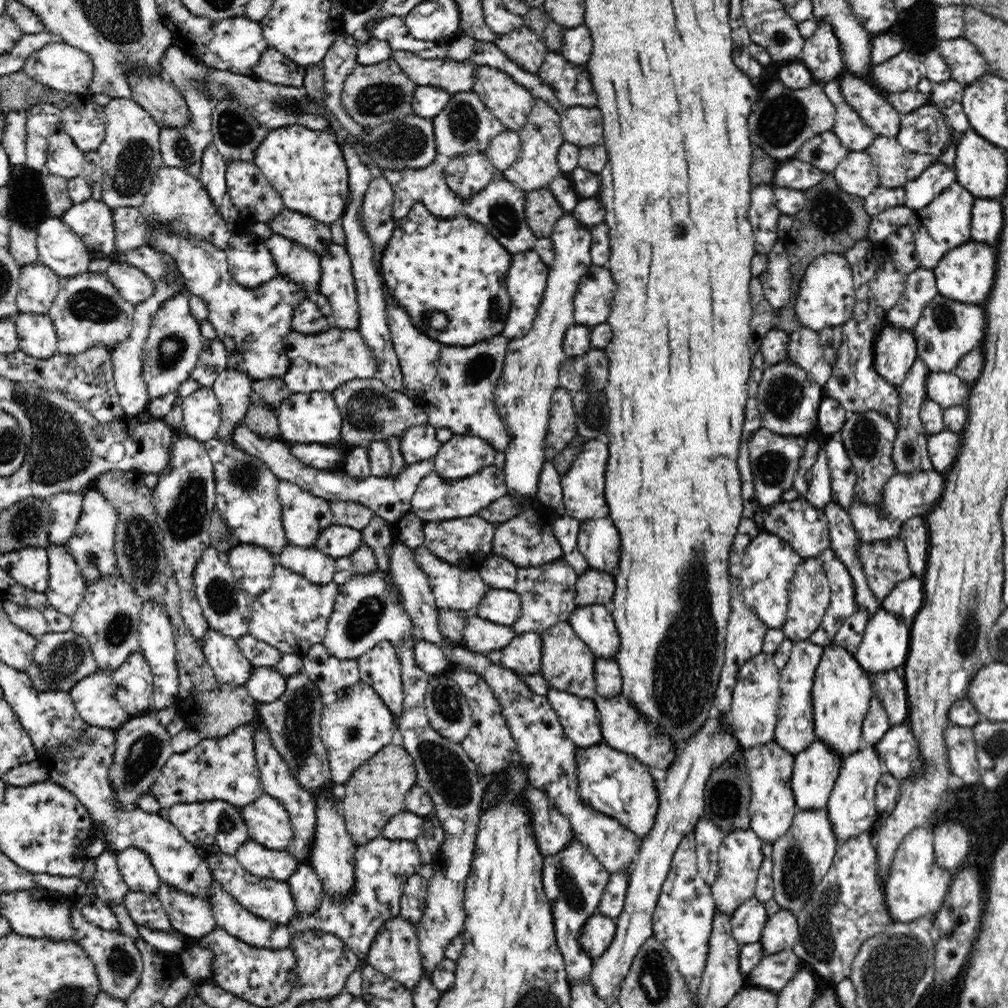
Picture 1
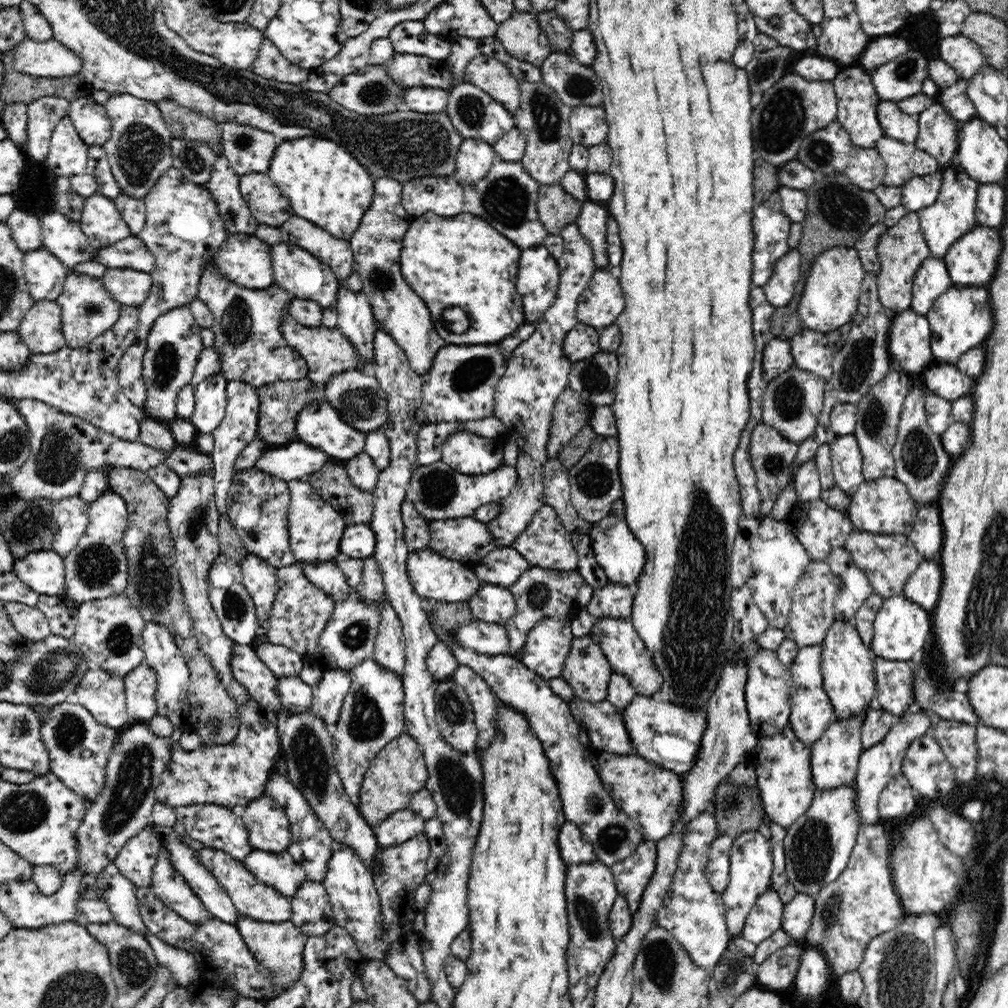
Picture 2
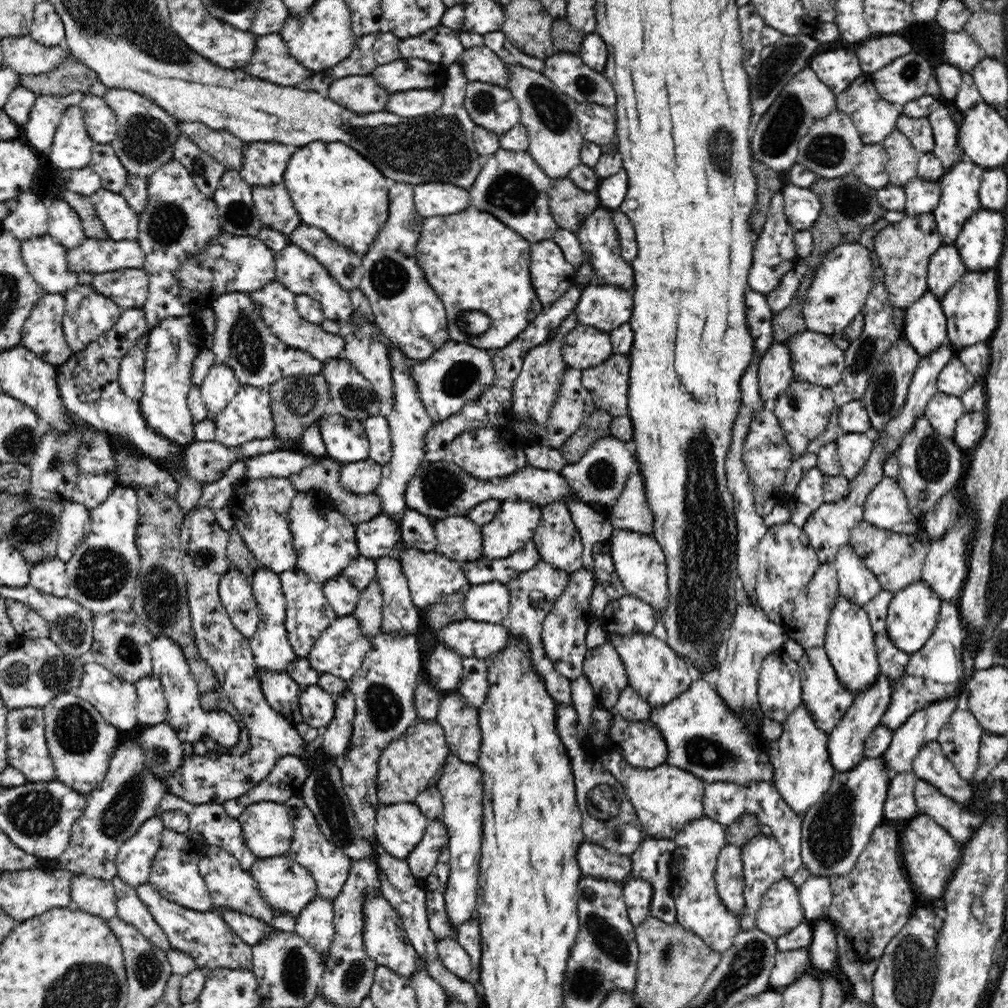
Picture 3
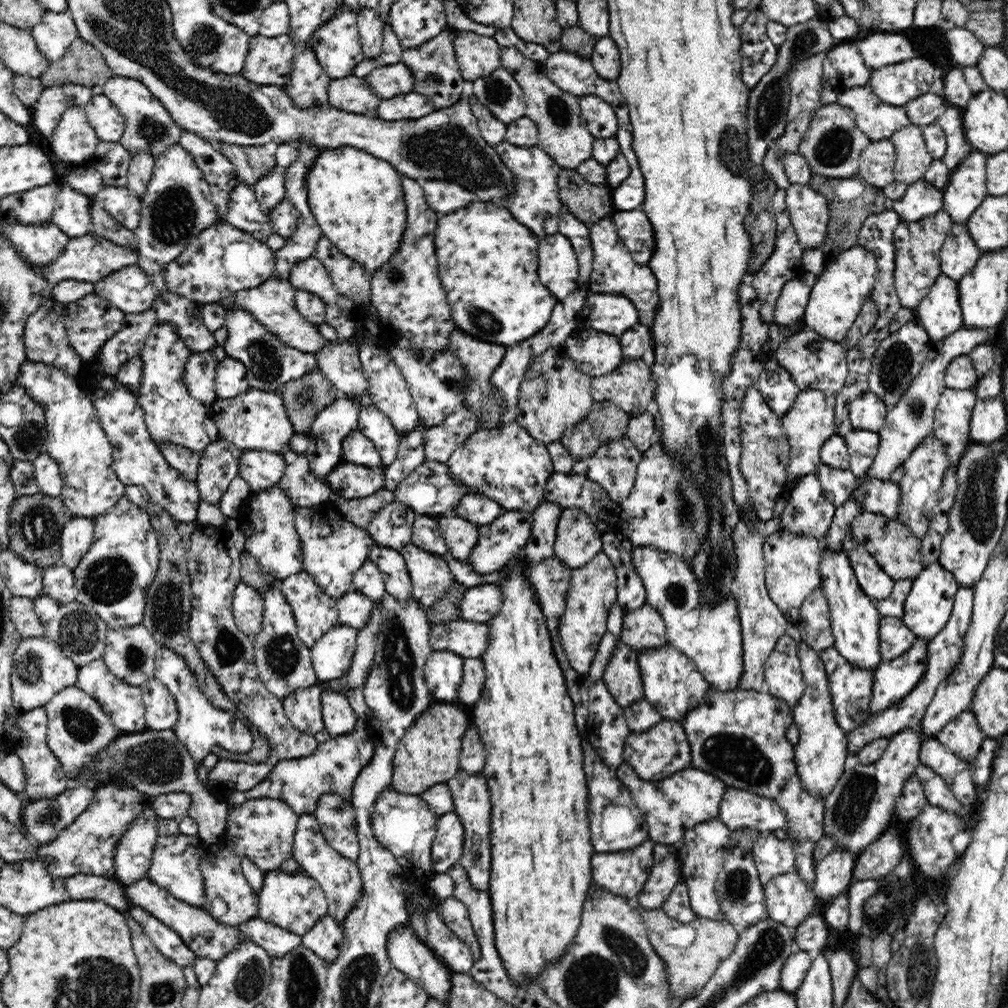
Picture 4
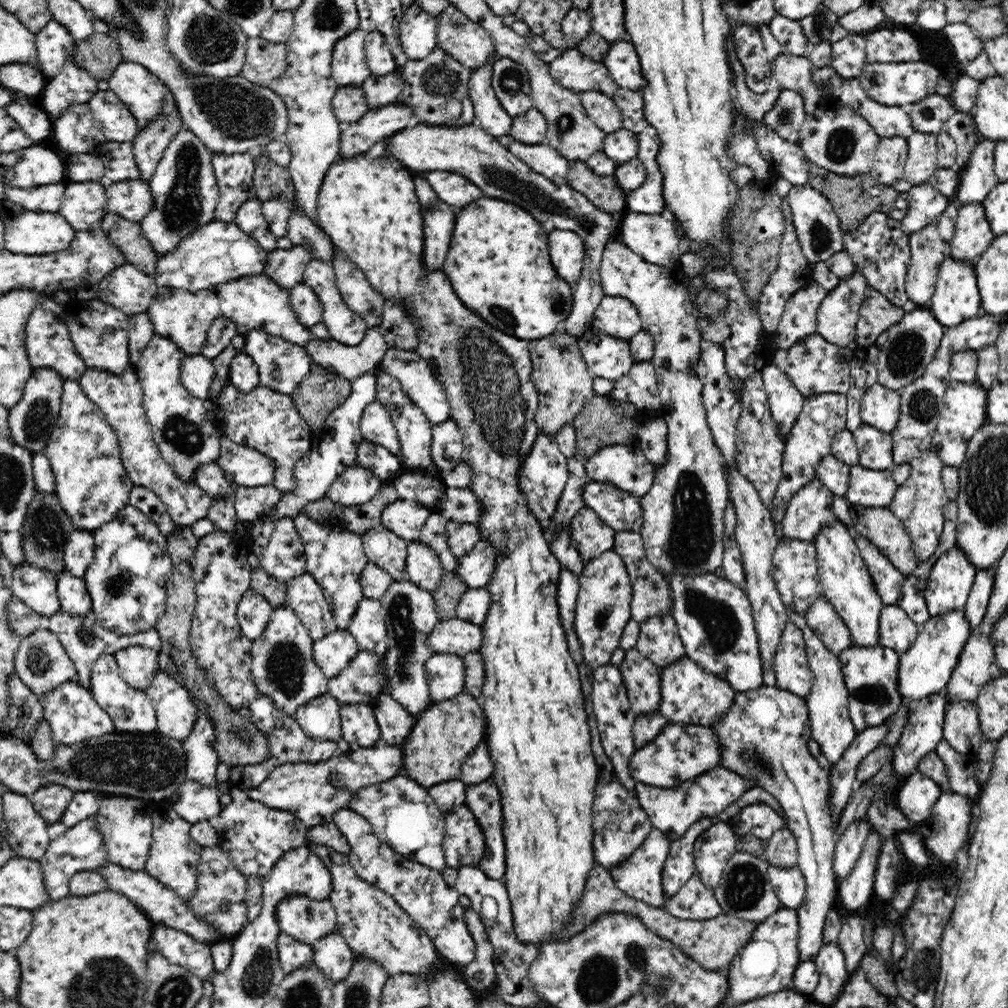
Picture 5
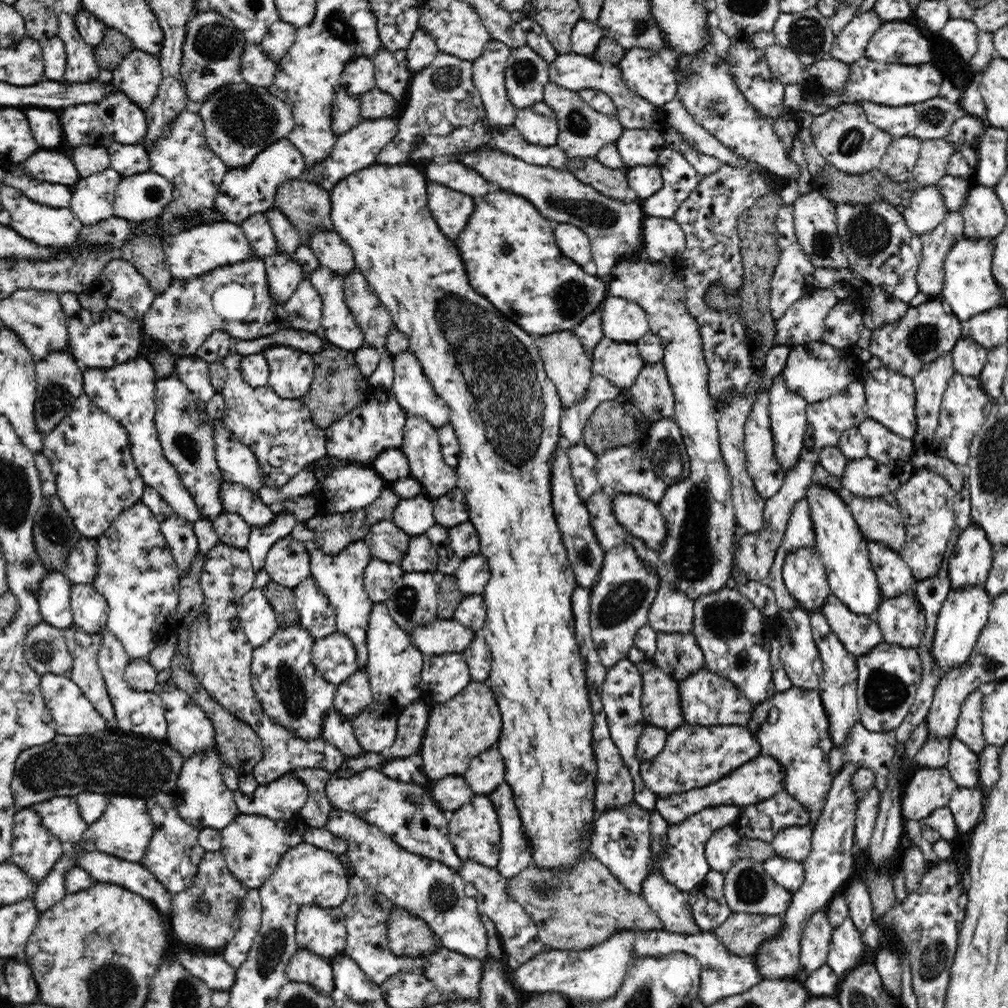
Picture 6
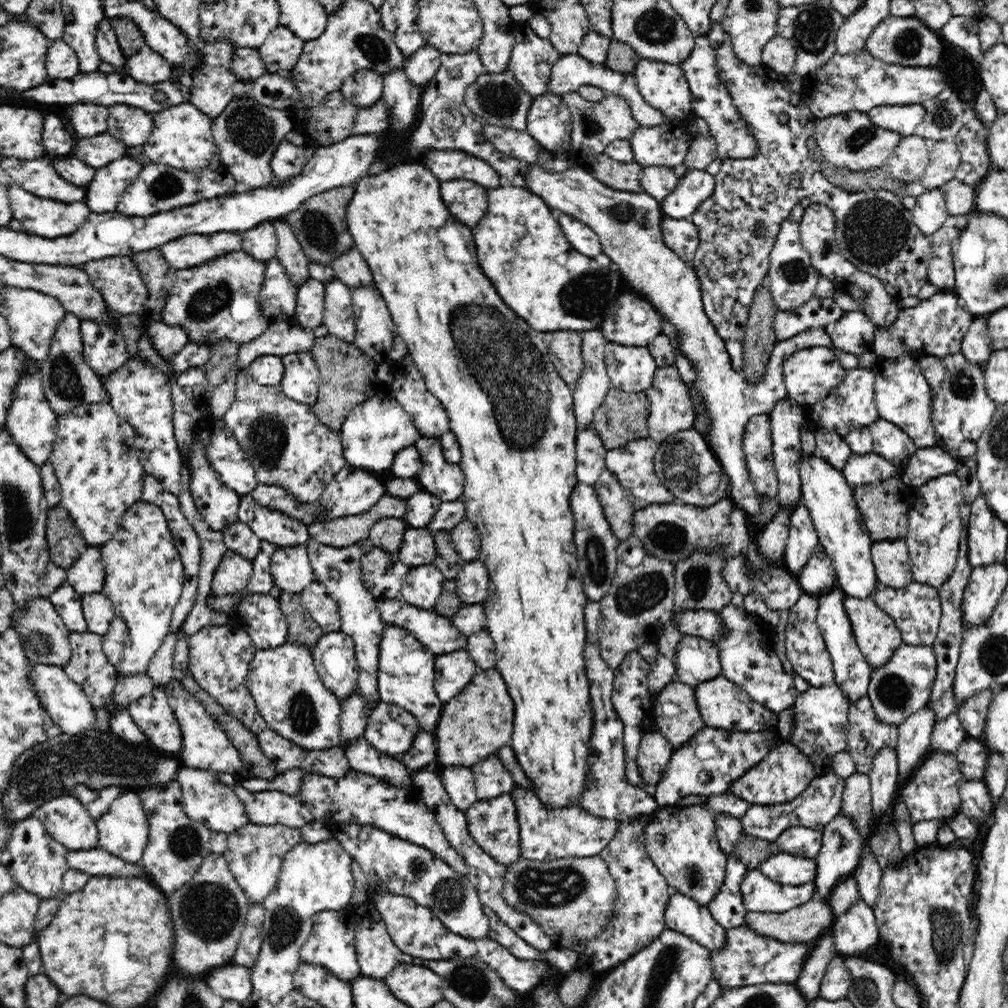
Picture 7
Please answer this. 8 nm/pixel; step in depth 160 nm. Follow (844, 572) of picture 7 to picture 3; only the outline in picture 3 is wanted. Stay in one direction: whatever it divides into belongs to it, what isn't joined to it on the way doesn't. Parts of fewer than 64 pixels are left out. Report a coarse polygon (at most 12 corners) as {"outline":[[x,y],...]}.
{"outline":[[840,596],[823,647],[855,696],[881,675],[868,613]]}

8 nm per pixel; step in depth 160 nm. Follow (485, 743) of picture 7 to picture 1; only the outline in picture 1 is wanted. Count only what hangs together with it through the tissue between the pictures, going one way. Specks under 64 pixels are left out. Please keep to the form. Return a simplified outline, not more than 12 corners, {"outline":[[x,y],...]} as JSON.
{"outline":[[388,744],[354,769],[341,801],[356,846],[382,837],[416,785]]}

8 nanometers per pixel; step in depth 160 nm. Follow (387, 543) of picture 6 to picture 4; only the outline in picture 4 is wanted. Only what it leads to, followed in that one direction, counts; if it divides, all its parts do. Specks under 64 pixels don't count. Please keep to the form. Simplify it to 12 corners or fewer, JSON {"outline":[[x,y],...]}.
{"outline":[[373,543],[369,559],[382,571],[385,594],[398,603],[413,596],[400,551]]}

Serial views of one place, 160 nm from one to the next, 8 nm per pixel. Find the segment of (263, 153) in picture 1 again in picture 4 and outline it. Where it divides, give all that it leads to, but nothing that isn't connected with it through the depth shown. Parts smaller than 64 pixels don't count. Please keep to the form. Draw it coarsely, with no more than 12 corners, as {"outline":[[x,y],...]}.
{"outline":[[353,146],[304,174],[322,235],[370,274],[406,229],[401,177]]}

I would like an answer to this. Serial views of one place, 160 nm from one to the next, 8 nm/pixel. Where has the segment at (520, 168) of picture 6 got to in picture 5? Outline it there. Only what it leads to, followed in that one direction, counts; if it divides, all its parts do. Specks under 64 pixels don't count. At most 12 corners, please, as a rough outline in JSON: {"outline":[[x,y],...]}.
{"outline":[[476,122],[380,140],[415,175],[456,173],[484,197],[582,238],[585,260],[560,322],[592,329],[600,264],[623,213],[532,171]]}

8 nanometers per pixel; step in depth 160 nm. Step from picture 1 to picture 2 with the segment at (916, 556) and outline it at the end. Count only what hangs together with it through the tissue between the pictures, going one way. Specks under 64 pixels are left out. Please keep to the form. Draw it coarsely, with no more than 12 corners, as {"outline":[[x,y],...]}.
{"outline":[[936,505],[920,508],[907,537],[922,560],[938,560],[942,525]]}

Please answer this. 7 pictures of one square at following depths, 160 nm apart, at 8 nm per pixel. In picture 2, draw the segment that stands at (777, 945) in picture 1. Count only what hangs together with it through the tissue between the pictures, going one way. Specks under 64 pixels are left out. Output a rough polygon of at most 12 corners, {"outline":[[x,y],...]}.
{"outline":[[814,897],[784,905],[780,929],[800,944],[814,914]]}

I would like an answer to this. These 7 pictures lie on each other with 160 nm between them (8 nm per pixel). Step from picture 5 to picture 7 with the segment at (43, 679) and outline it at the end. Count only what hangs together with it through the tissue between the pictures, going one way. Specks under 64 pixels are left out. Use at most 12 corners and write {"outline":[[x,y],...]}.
{"outline":[[48,598],[14,617],[32,665],[66,666],[70,632]]}

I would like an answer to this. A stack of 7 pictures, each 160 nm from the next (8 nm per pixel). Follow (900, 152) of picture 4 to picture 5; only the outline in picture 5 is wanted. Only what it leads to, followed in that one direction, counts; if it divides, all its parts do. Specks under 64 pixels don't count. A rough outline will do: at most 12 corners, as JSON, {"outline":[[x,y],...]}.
{"outline":[[917,130],[904,136],[904,180],[926,183],[941,166],[936,135]]}

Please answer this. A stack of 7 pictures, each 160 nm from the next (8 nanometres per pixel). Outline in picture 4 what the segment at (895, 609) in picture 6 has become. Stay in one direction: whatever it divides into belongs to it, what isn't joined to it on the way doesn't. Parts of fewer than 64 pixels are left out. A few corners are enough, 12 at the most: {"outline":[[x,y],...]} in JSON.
{"outline":[[881,617],[883,661],[910,650],[916,637],[900,619]]}

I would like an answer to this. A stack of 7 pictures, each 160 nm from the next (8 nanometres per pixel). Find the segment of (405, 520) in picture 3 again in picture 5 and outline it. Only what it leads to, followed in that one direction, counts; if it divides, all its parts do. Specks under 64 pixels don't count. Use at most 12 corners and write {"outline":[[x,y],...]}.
{"outline":[[433,512],[421,528],[427,544],[446,571],[454,571],[457,557],[447,541],[446,522]]}

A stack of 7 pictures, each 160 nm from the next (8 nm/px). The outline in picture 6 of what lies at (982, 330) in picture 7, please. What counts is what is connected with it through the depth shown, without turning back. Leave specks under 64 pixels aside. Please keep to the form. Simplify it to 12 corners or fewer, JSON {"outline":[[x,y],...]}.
{"outline":[[959,340],[952,350],[954,373],[977,377],[987,348]]}

